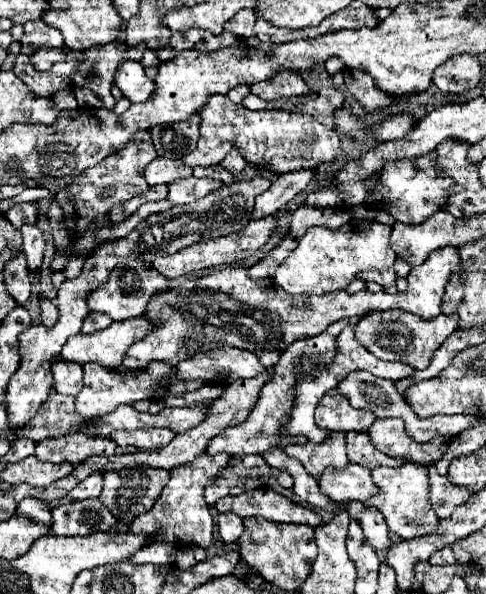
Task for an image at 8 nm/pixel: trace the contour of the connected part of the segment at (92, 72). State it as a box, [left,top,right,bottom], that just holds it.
[73,41,147,109]

